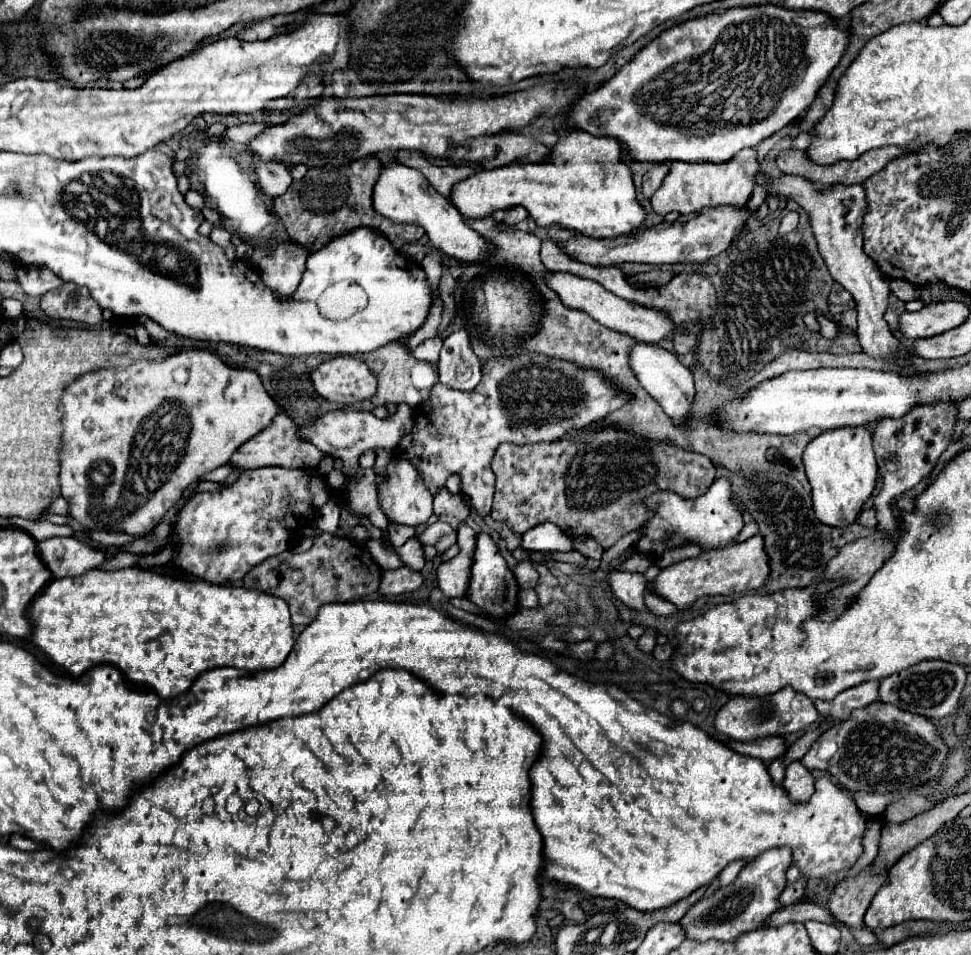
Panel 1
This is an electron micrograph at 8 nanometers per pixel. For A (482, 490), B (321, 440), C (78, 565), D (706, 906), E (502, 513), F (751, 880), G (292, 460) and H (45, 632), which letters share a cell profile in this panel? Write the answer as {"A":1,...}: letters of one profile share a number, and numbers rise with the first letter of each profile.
{"A":1,"B":2,"C":3,"D":4,"E":5,"F":4,"G":6,"H":7}

